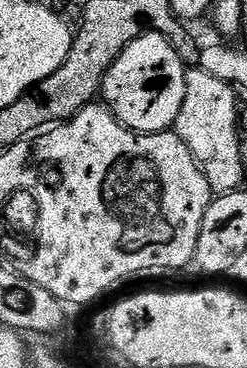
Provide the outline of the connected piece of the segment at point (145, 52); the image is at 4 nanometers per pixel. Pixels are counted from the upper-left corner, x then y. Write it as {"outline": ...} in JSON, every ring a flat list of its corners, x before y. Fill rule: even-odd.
{"outline":[[145,31,122,51,122,55,118,55,118,59,114,59,110,71,106,71,104,81,100,84,99,96,127,129,135,133,166,133,175,126,178,111,182,111,182,103,186,103,187,78,188,69,178,51,174,51,172,42,160,33]]}

